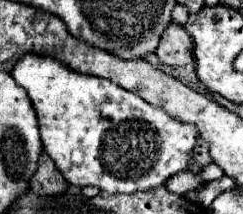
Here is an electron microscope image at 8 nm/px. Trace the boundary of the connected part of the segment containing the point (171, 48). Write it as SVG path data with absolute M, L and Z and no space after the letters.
M172 23L162 35L156 55L164 65L172 65L172 67L188 65L192 61L192 39L184 31L184 27Z

